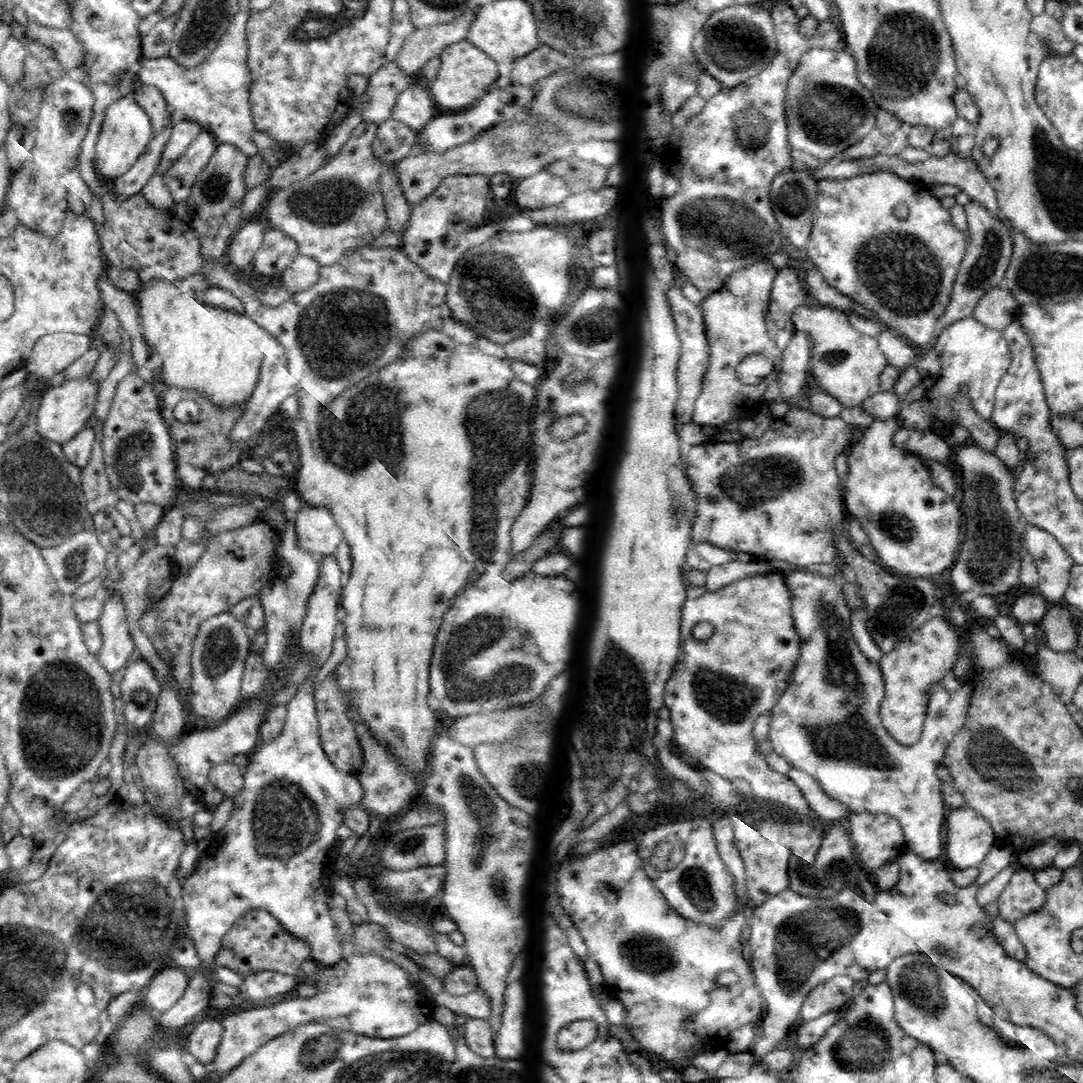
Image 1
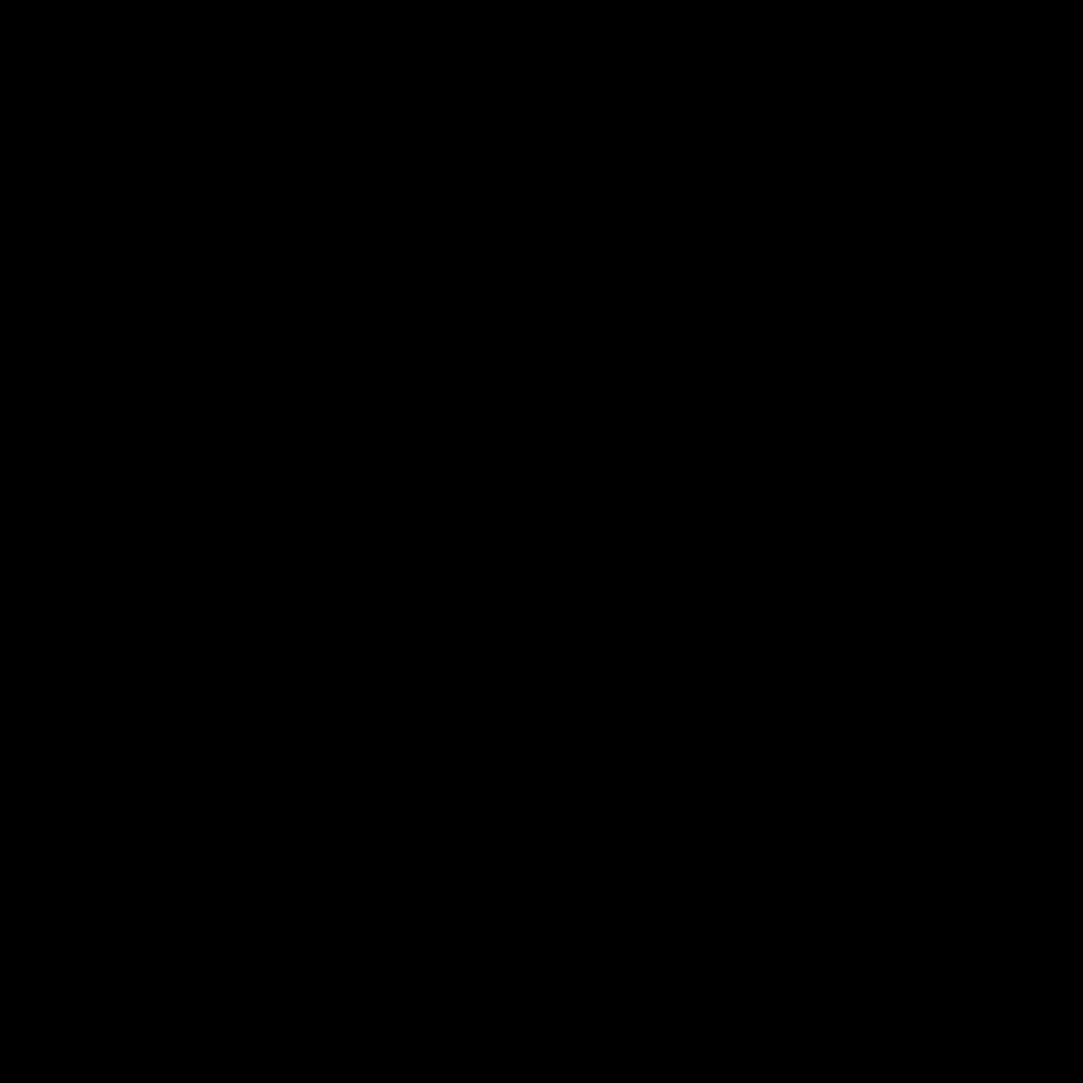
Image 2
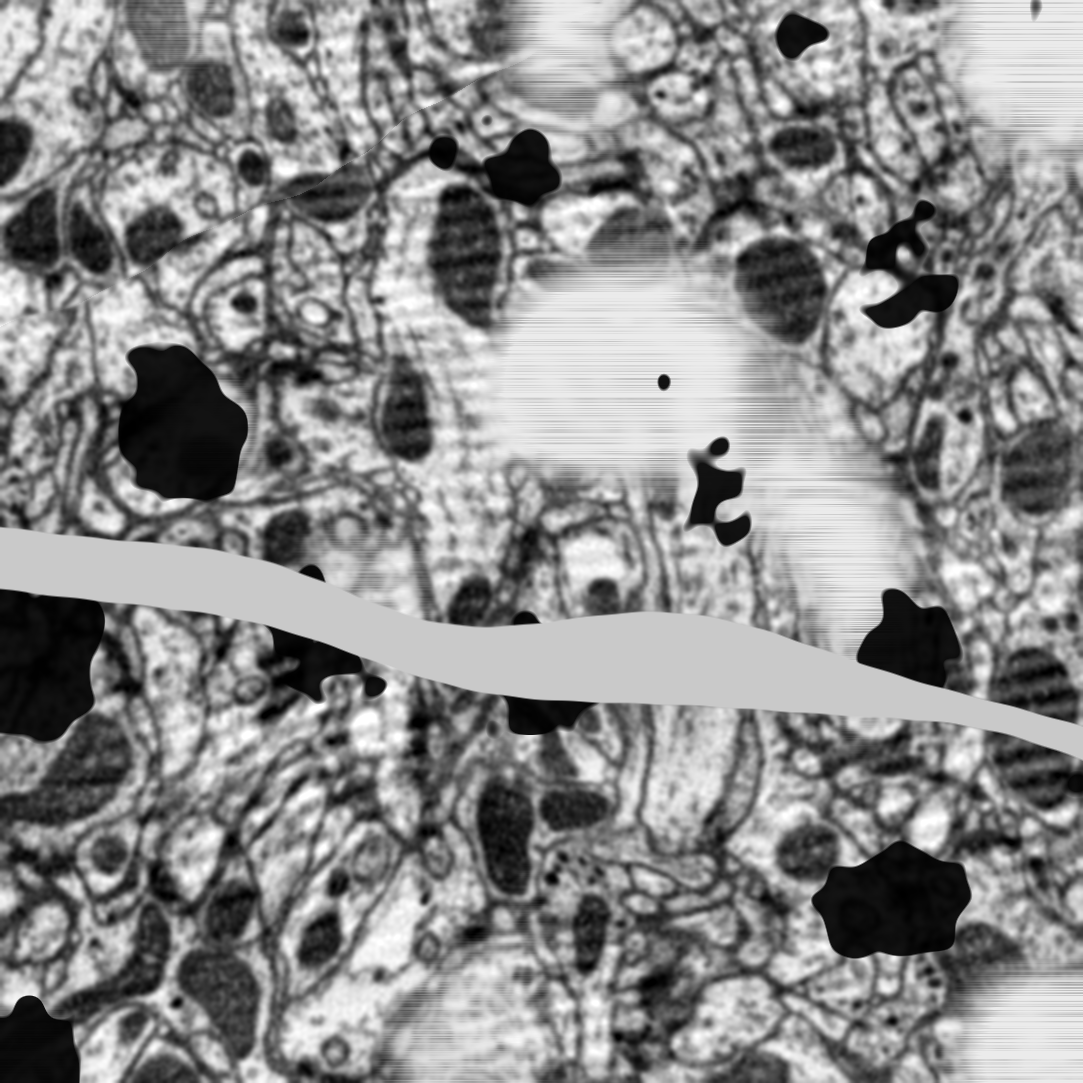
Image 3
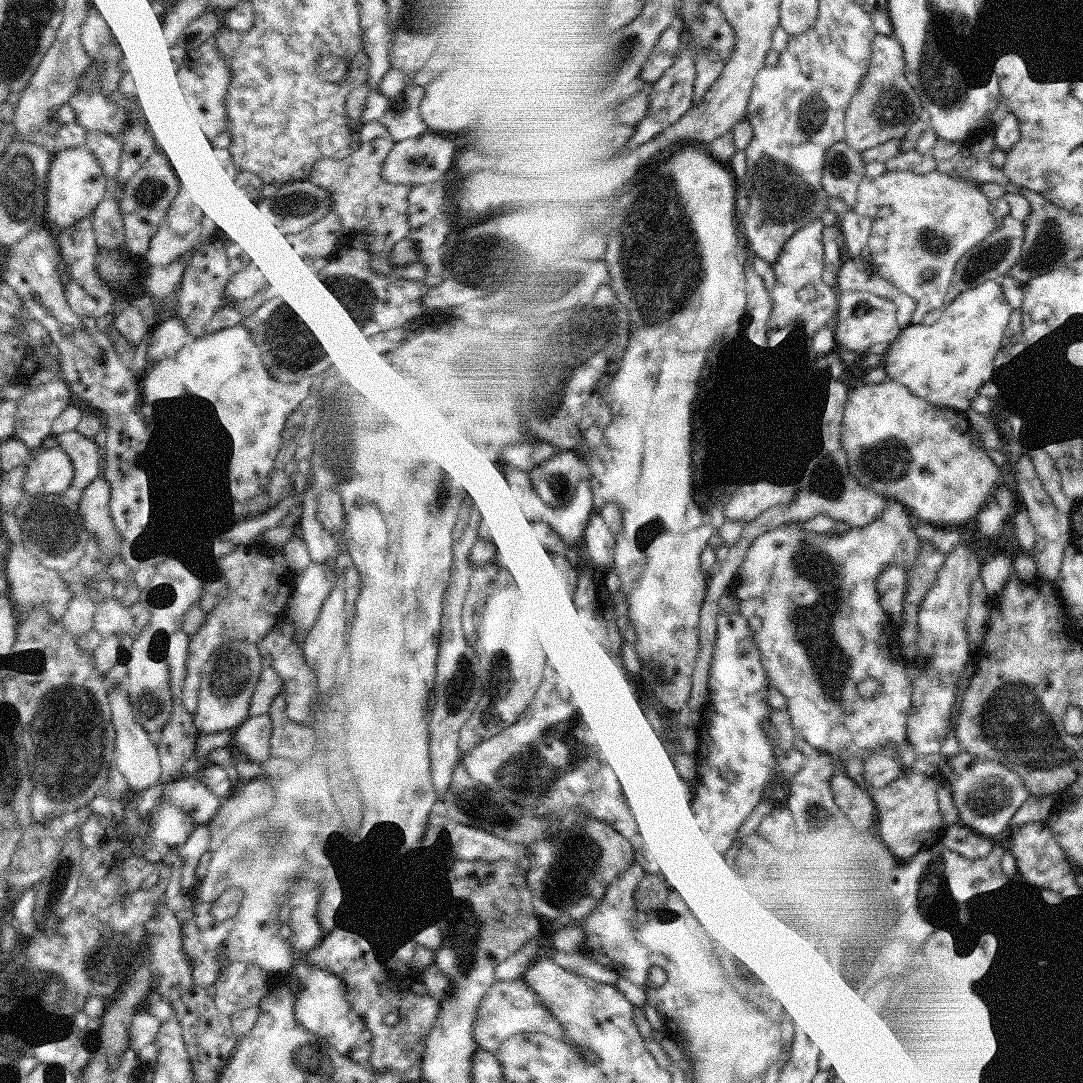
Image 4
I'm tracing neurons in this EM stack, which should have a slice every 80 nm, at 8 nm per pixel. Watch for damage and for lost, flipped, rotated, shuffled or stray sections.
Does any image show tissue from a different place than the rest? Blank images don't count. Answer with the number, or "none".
none

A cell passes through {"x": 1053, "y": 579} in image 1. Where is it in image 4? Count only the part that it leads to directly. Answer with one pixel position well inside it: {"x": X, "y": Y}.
{"x": 1047, "y": 472}

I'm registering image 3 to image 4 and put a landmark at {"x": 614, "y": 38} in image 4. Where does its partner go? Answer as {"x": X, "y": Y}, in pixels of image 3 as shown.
{"x": 463, "y": 68}

